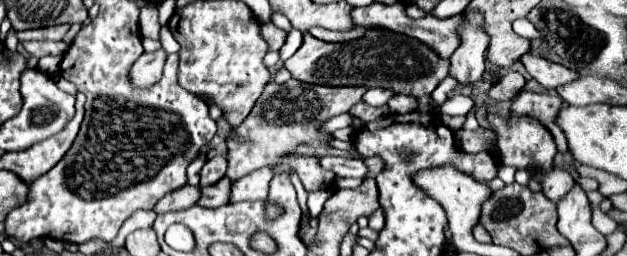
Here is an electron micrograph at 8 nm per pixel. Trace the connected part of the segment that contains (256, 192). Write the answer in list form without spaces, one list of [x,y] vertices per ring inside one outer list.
[[[274,167],[272,169],[258,169],[258,171],[254,171],[254,175],[246,175],[246,177],[238,179],[236,185],[232,185],[230,203],[267,200],[268,183],[272,177],[274,177]]]

